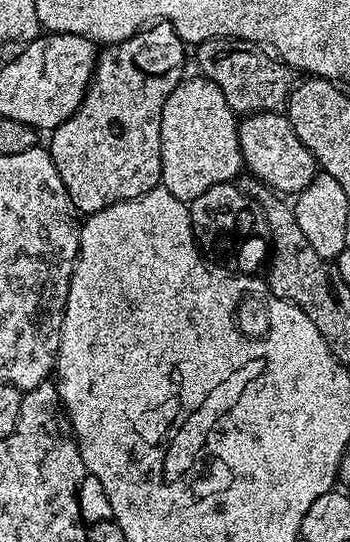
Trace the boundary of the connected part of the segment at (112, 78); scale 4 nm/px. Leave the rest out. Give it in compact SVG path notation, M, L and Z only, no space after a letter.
M160 21L152 26L144 27L142 31L138 31L133 37L129 37L120 43L112 43L104 46L98 52L95 61L95 76L91 79L91 84L87 86L87 92L79 110L74 111L63 124L56 127L50 132L49 150L51 160L57 165L57 173L61 173L61 181L65 185L65 189L71 198L71 206L76 212L82 213L84 216L95 215L101 209L105 209L114 203L124 203L126 199L136 199L145 193L149 193L157 186L160 186L162 177L162 157L161 157L161 117L162 110L165 108L166 98L173 92L175 86L182 82L185 78L183 66L187 63L187 55L185 52L185 44L183 38L171 27L171 24L166 21Z

